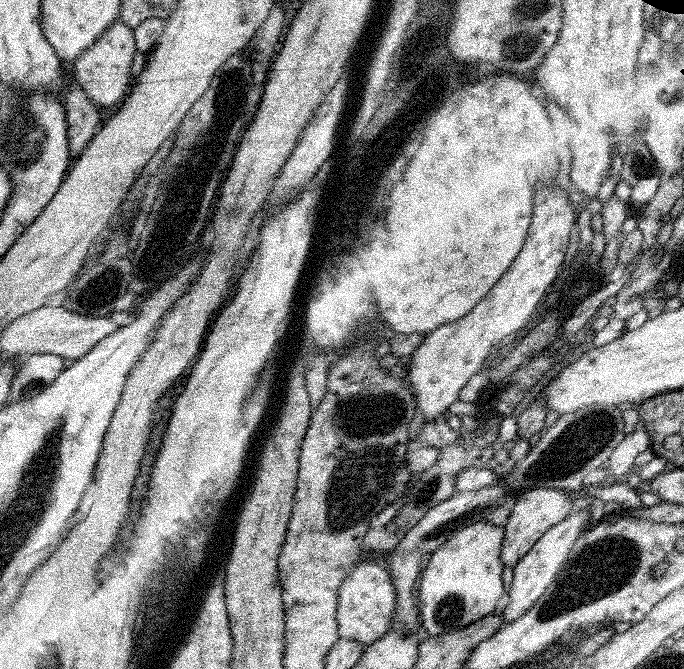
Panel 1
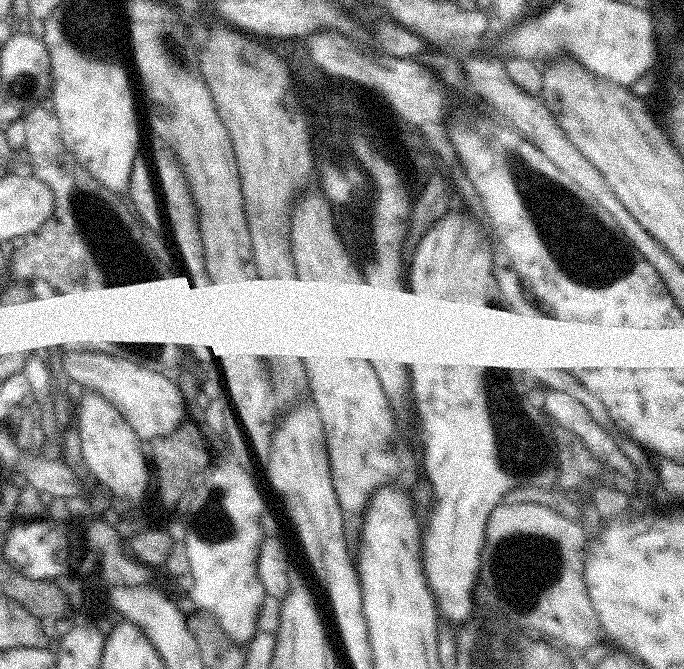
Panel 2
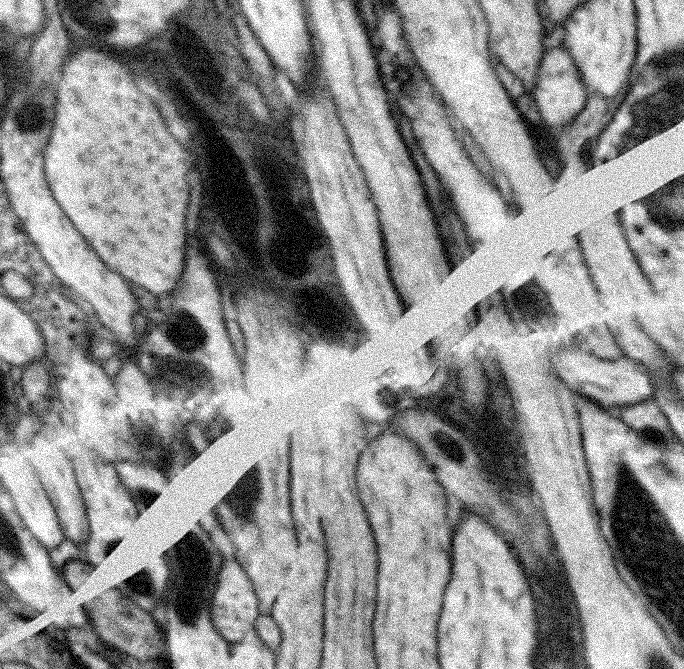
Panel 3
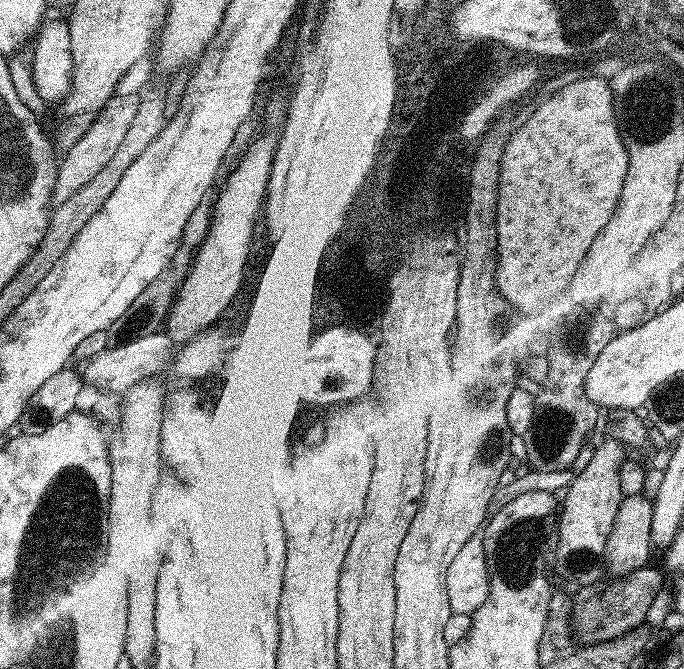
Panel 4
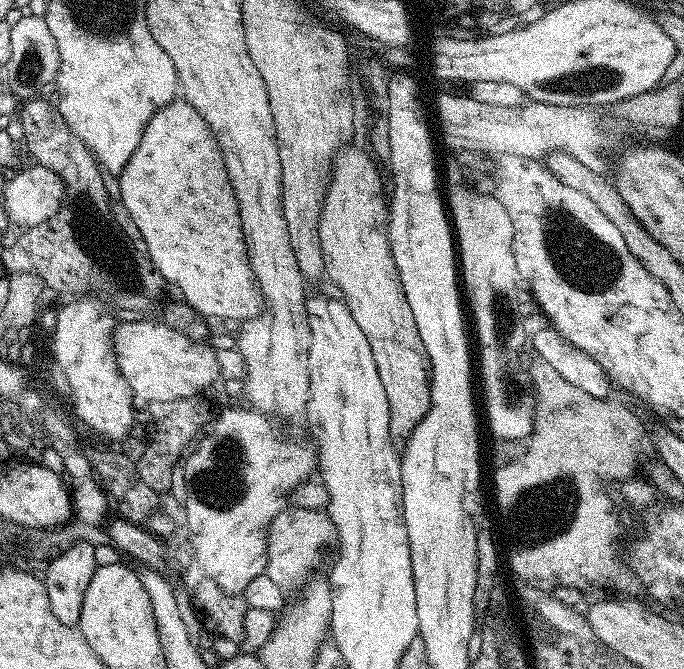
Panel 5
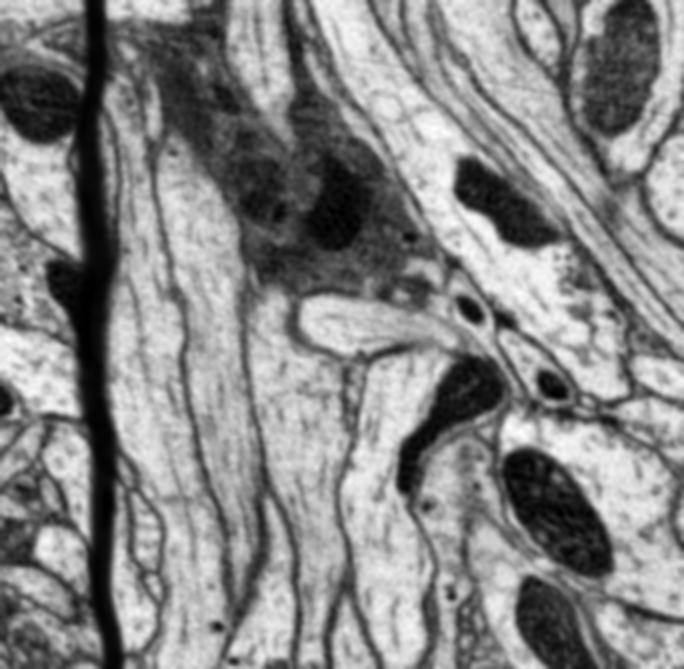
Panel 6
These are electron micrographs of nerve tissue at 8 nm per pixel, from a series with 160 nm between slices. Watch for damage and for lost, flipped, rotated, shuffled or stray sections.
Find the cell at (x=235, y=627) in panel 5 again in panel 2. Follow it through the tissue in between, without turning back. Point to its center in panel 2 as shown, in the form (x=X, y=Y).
(x=223, y=661)

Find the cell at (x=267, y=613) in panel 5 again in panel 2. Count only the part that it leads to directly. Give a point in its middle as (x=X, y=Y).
(x=259, y=657)

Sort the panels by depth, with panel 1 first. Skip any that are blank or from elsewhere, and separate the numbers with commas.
1, 3, 4, 6, 2, 5

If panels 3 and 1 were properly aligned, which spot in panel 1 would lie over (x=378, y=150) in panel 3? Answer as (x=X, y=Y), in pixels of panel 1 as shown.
(x=282, y=129)

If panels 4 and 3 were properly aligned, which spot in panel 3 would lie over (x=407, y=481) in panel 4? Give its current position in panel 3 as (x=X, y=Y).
(x=302, y=495)

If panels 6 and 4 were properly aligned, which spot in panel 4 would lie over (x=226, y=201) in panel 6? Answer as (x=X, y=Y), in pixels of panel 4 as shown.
(x=396, y=233)

